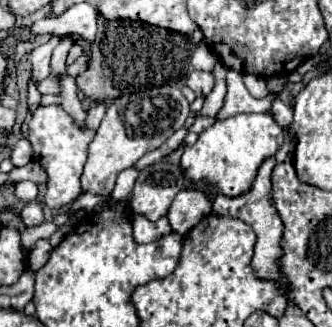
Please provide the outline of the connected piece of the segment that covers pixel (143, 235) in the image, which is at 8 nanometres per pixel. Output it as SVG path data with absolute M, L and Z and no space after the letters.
M134 215L132 227L134 227L134 241L138 241L138 243L150 243L166 233L172 233L168 217L160 217L158 221L152 223L152 221L146 221L146 217L142 217L142 215Z

